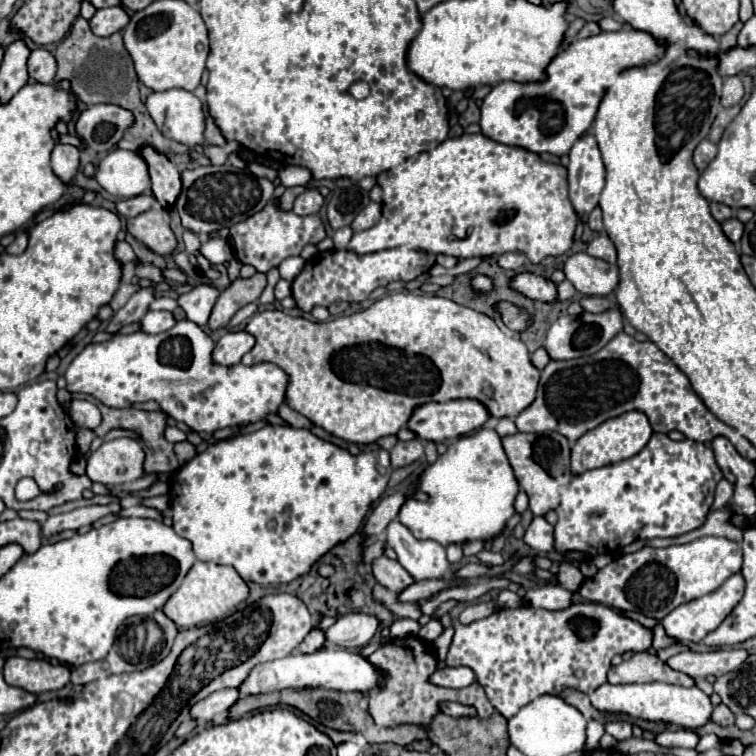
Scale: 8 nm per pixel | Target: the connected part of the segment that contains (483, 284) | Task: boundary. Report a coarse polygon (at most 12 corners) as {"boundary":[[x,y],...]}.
{"boundary":[[476,274],[470,286],[476,294],[490,294],[494,282],[490,276]]}

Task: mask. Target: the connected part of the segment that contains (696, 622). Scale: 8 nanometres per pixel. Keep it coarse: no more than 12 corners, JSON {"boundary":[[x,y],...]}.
{"boundary":[[742,574],[672,610],[662,626],[676,640],[702,640],[734,610]]}

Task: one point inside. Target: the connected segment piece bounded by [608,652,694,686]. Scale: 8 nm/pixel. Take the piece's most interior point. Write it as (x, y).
(643, 667)

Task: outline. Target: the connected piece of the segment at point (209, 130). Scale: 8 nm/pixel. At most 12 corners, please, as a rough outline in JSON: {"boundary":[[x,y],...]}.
{"boundary":[[208,112],[206,114],[206,132],[204,146],[224,146],[226,138],[216,126],[214,118]]}

